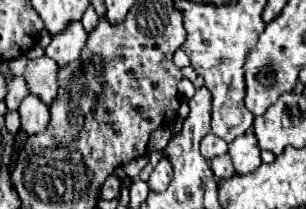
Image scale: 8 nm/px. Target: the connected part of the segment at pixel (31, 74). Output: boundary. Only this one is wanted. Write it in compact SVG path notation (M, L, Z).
M47 55L31 59L27 63L27 69L23 73L31 93L39 95L47 105L51 105L51 101L57 95L57 63L53 63L53 59L49 59Z

